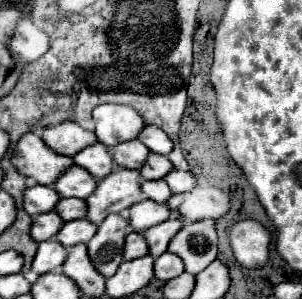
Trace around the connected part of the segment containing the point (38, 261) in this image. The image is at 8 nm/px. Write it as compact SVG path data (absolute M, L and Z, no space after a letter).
M56 240L40 242L38 244L38 252L34 256L34 262L32 262L32 270L36 274L54 272L64 264L66 256L68 256L68 250L60 242L56 242Z

